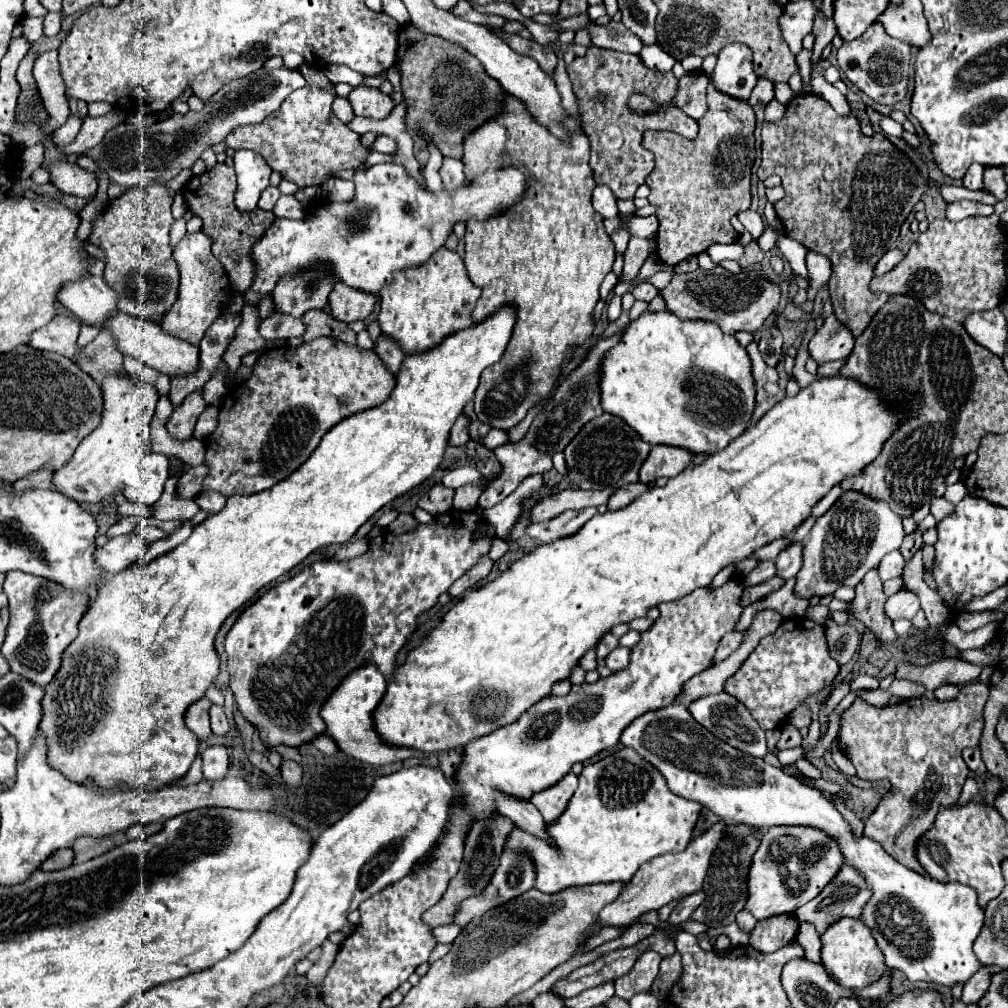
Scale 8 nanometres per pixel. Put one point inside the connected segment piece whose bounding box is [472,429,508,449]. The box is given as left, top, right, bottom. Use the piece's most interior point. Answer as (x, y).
(495, 438)

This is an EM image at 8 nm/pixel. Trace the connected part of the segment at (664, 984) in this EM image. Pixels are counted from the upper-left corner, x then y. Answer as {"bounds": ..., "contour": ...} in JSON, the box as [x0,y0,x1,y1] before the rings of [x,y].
{"bounds":[652,953,682,1001],"contour":[[[674,953],[670,957],[664,957],[660,963],[660,973],[652,985],[652,995],[658,997],[658,1001],[664,1001],[668,997],[670,987],[680,979],[682,973],[682,963],[680,963],[680,953]]]}

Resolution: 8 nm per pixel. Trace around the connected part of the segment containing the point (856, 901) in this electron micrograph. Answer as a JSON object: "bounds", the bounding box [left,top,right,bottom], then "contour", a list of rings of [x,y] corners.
{"bounds":[794,865,872,935],"contour":[[[844,865],[838,871],[838,875],[824,887],[824,891],[818,897],[814,897],[804,907],[800,907],[800,909],[794,911],[794,917],[796,917],[798,923],[804,923],[804,921],[812,923],[816,927],[818,935],[822,935],[832,923],[836,923],[842,917],[854,917],[854,919],[858,919],[864,903],[868,903],[870,897],[872,897],[872,891],[868,891],[868,885],[864,883],[864,877],[854,867]]]}

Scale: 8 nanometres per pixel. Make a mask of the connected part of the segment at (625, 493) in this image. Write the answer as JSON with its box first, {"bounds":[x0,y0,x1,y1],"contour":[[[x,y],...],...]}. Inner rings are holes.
{"bounds":[608,483,650,509],"contour":[[[630,483],[628,487],[622,487],[618,491],[612,493],[612,499],[608,499],[608,509],[622,509],[624,505],[630,505],[636,497],[640,497],[650,485],[644,485],[644,483]]]}

